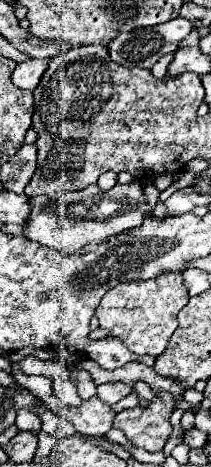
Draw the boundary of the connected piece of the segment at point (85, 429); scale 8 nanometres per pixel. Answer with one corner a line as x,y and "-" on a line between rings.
92,398
92,402
82,402
80,406
70,406
64,412
52,412
68,420
76,432
84,436
104,436
112,428
114,420
112,408
106,402
100,402
100,398

